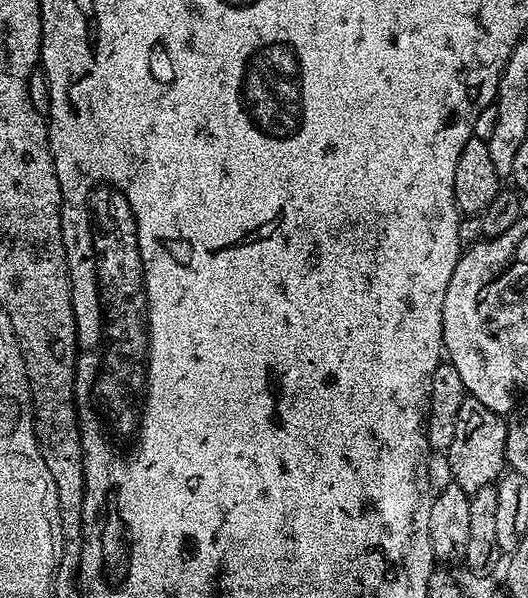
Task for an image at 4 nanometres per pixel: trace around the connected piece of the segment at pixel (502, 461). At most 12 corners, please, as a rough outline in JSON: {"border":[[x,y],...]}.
{"border":[[463,400],[446,453],[470,494],[508,467],[507,420]]}

